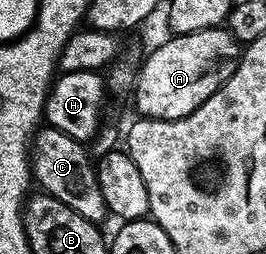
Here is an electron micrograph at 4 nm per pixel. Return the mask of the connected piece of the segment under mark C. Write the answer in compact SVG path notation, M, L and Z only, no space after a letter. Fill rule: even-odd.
M48 126L38 127L31 140L31 172L44 191L75 210L75 214L94 222L101 222L107 216L94 161L82 141L72 140L67 134Z

